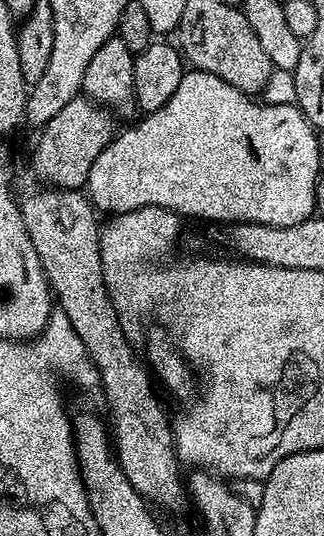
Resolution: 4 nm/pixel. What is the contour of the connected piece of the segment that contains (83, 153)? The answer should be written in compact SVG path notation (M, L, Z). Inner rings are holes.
M79 95L67 103L41 130L34 149L34 173L39 182L59 189L81 190L89 182L96 155L116 136L114 117L109 108L95 105L89 97Z

